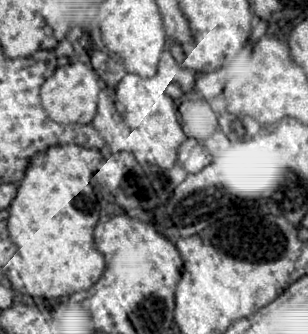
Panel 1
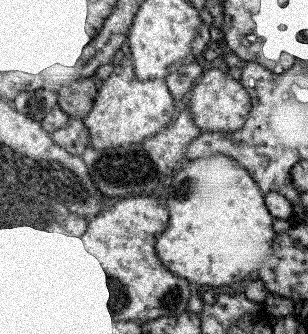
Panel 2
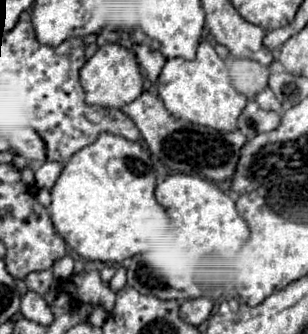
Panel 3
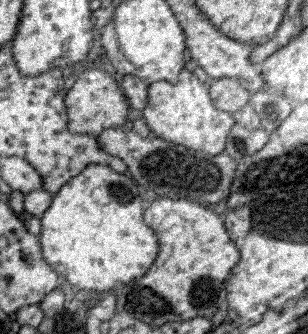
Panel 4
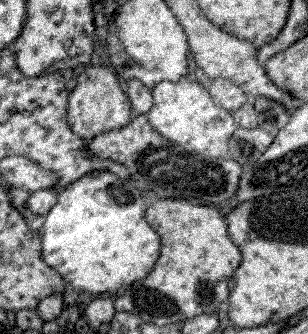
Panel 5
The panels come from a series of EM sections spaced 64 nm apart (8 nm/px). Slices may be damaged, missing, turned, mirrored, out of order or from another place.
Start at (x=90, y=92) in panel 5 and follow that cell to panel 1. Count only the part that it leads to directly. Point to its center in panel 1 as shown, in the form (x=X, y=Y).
(x=71, y=96)

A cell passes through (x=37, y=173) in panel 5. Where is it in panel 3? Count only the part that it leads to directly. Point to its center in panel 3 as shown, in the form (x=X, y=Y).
(x=26, y=142)

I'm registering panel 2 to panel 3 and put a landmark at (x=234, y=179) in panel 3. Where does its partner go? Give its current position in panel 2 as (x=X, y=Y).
(x=87, y=199)

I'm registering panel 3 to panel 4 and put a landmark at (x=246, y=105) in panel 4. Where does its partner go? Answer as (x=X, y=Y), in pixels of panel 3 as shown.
(x=265, y=87)

